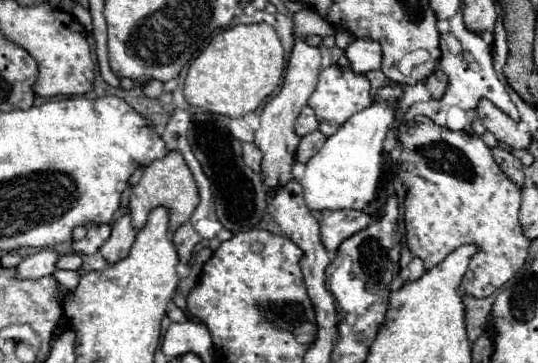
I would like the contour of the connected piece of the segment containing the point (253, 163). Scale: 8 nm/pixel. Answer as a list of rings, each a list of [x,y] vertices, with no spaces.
[[[242,143],[242,157],[244,157],[244,163],[246,163],[250,169],[260,171],[262,151],[260,151],[254,143]]]

